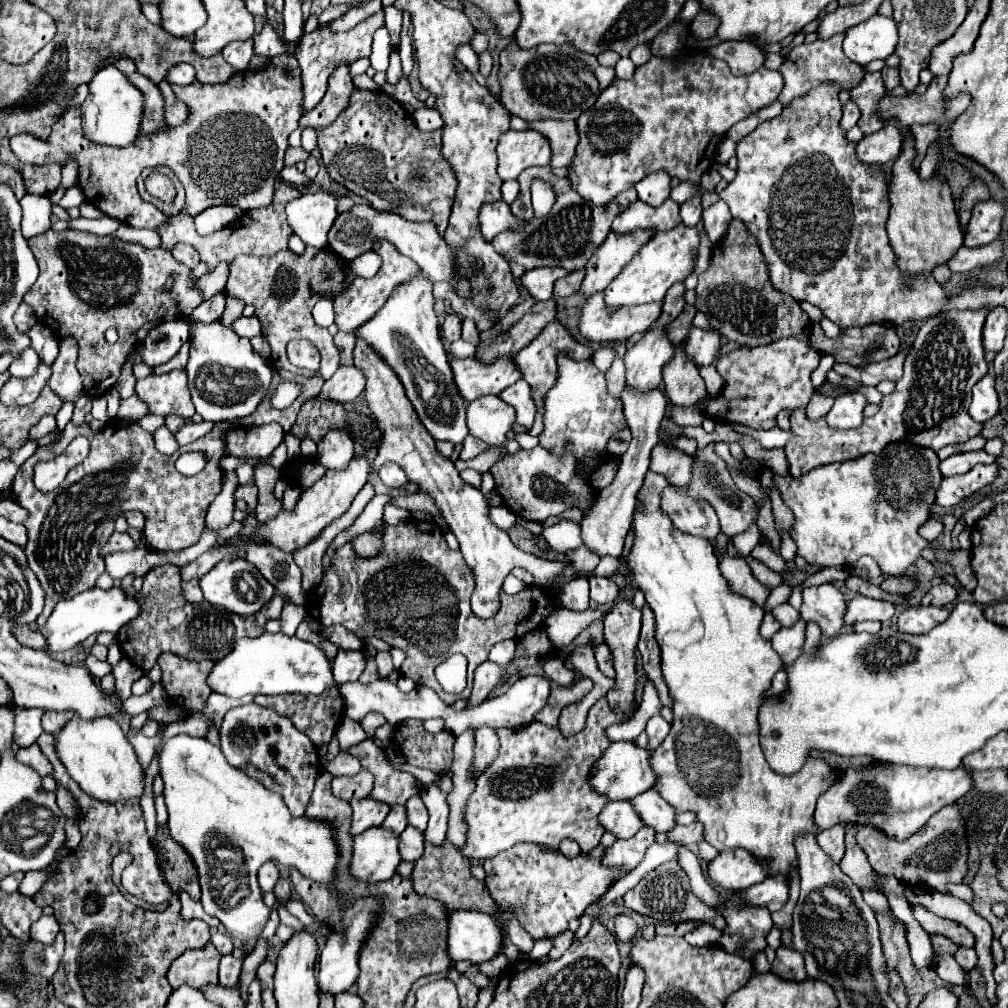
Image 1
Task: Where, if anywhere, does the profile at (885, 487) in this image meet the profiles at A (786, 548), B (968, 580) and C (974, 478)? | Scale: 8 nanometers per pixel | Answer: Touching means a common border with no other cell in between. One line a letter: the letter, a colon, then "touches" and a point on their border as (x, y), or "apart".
A: touches (794, 541)
B: touches (922, 550)
C: touches (936, 490)

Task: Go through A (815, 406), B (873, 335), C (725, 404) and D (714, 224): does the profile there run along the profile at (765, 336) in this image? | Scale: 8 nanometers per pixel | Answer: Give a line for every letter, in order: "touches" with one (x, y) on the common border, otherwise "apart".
A: apart
B: touches (810, 332)
C: touches (776, 340)
D: touches (726, 232)

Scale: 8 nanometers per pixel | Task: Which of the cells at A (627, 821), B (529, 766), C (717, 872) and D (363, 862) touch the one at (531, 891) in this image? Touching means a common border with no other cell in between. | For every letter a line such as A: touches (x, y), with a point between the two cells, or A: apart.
A: apart
B: touches (521, 843)
C: apart
D: apart

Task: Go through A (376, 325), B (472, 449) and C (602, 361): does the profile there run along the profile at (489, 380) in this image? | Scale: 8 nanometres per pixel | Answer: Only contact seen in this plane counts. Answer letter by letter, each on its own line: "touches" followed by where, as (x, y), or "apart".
A: touches (454, 383)
B: apart
C: apart

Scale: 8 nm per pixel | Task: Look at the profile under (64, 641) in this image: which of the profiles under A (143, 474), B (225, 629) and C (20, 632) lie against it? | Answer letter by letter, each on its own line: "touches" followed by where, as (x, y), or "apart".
A: touches (63, 599)
B: touches (135, 617)
C: touches (38, 633)

